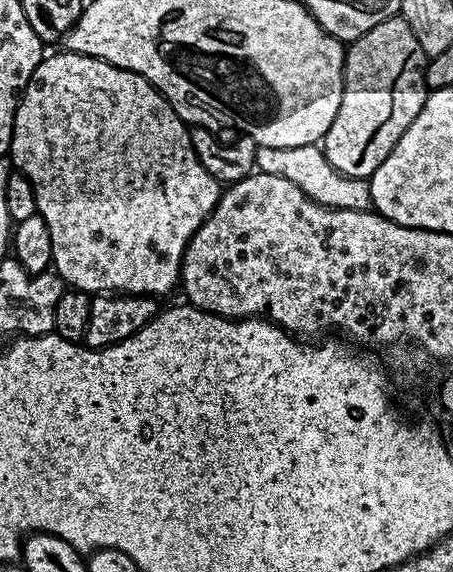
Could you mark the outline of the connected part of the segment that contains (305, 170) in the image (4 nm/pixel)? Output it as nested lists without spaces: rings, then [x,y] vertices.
[[[319,144],[309,146],[289,146],[288,148],[255,149],[255,168],[260,172],[277,174],[281,178],[289,178],[293,186],[301,186],[301,190],[311,200],[324,204],[327,208],[348,208],[358,212],[371,208],[371,185],[367,180],[359,180],[356,176],[341,174],[325,158]]]

